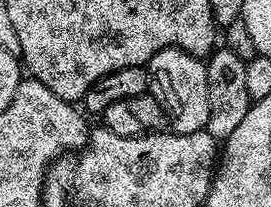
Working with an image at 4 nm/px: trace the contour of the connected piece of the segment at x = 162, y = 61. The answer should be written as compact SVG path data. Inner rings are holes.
M168 47L160 50L146 66L149 75L149 92L162 106L171 132L193 134L207 128L209 121L209 88L207 86L207 64L188 52Z

